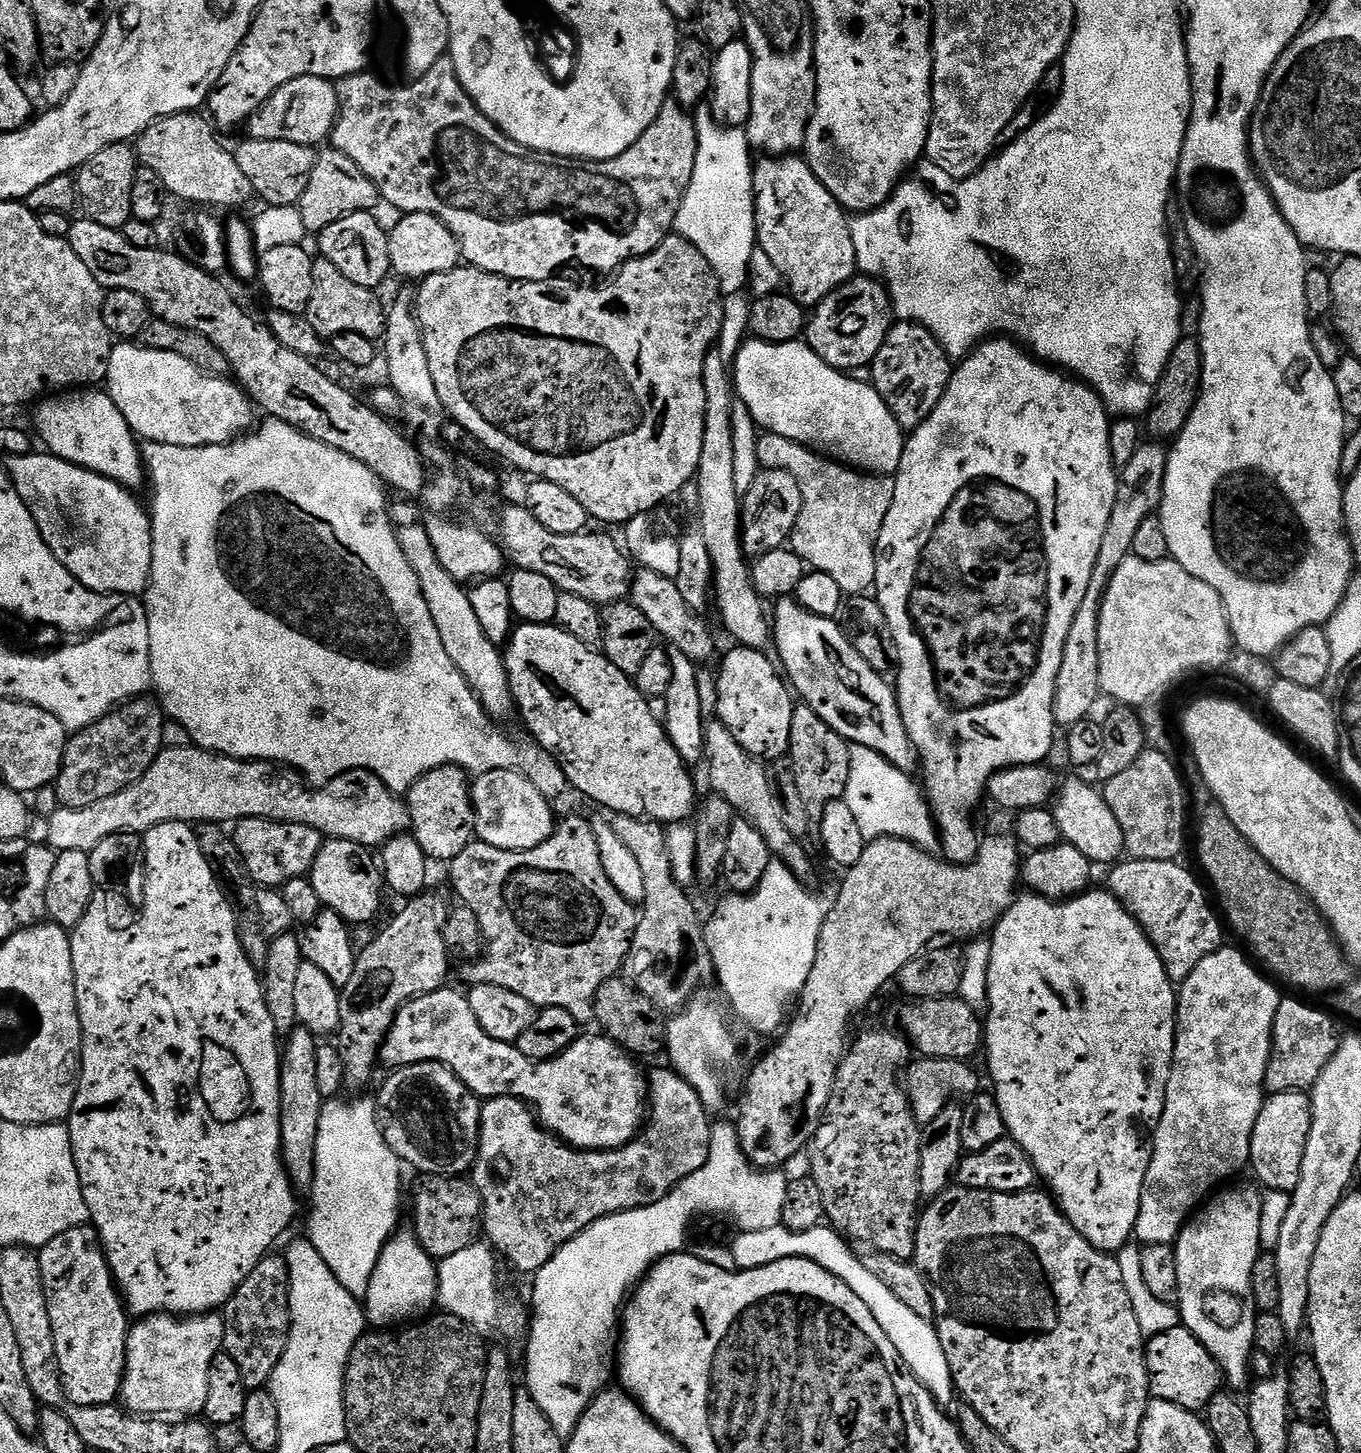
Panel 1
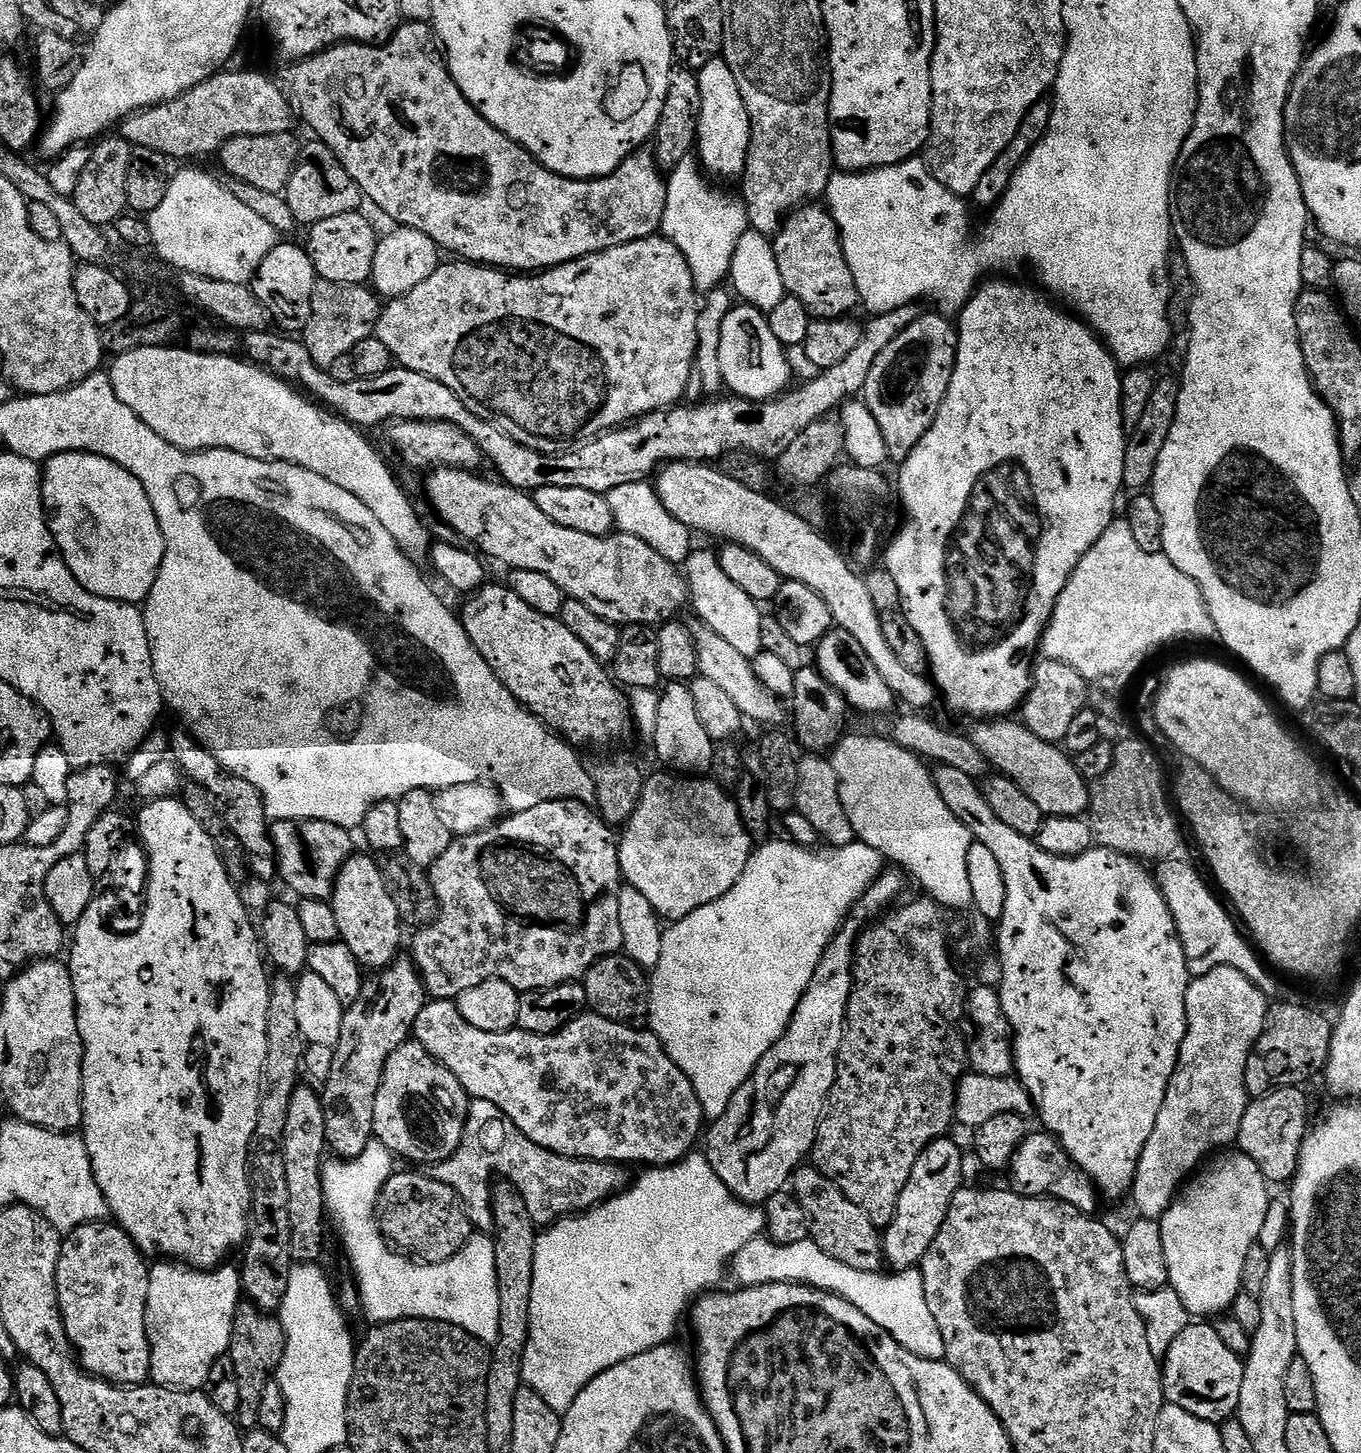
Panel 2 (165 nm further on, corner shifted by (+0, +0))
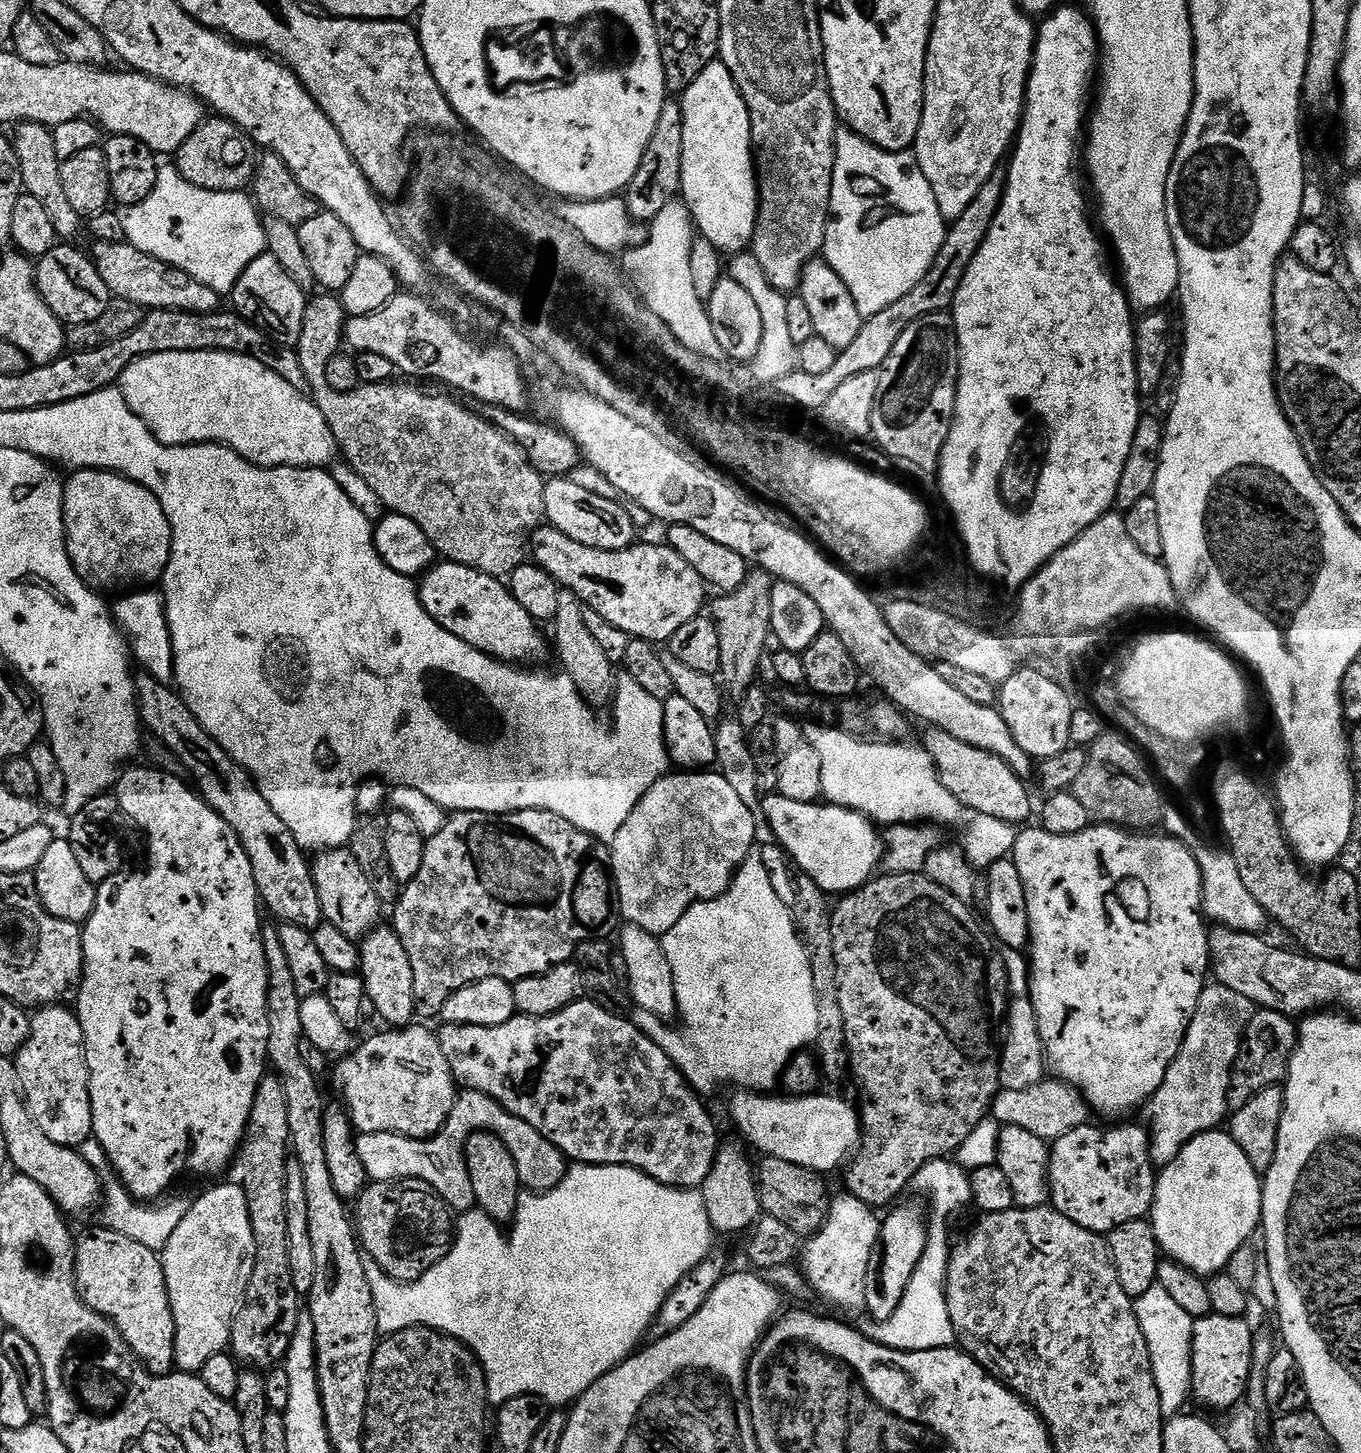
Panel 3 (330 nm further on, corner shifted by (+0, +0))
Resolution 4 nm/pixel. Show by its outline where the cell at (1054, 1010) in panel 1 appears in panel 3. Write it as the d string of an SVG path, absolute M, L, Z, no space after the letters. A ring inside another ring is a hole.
M1028 826L1017 835L1016 844L1013 846L1010 858L1018 866L1018 874L1022 874L1022 886L1026 892L1026 910L1028 911L1028 938L1030 941L1030 953L1032 952L1032 977L1028 980L1027 995L1032 998L1032 1005L1036 1011L1038 1018L1038 1030L1042 1034L1042 1042L1044 1043L1044 1054L1046 1064L1049 1069L1052 1068L1057 1077L1063 1080L1065 1084L1072 1085L1088 1103L1089 1109L1093 1113L1096 1112L1100 1116L1120 1116L1116 1118L1124 1118L1127 1112L1132 1112L1135 1108L1140 1108L1151 1101L1152 1095L1158 1090L1158 1086L1162 1086L1162 1082L1166 1078L1166 1070L1170 1070L1170 1062L1174 1062L1174 1058L1178 1054L1178 1050L1182 1046L1182 1042L1186 1038L1186 1030L1190 1026L1190 1022L1194 1018L1194 1010L1198 1010L1198 998L1202 998L1202 990L1210 980L1210 957L1208 955L1208 933L1209 929L1204 928L1206 925L1206 917L1201 907L1203 898L1203 878L1200 875L1199 864L1195 857L1182 841L1173 839L1168 834L1162 836L1152 836L1156 834L1137 834L1131 830L1123 828L1113 828L1111 826L1089 826L1086 830L1082 830L1073 836L1059 836L1058 834L1050 834L1044 828L1039 826Z

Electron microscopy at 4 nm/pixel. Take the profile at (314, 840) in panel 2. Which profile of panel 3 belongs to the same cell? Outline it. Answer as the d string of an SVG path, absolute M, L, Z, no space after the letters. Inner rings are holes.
M351 847L320 850L315 856L310 867L314 886L318 890L318 902L322 902L325 921L342 930L346 938L357 942L363 941L364 937L369 936L381 923L382 901L378 894L374 894L374 886L370 886L362 866L358 866L358 858L354 858Z

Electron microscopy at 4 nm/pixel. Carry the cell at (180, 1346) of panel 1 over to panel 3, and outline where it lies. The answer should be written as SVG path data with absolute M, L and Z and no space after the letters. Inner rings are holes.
M239 1183L220 1184L209 1192L193 1199L186 1218L174 1230L170 1242L159 1253L164 1267L166 1290L170 1298L170 1310L174 1314L174 1358L176 1368L189 1374L198 1374L214 1354L225 1351L232 1342L232 1324L244 1302L250 1278L254 1274L254 1226L250 1226L250 1210L246 1206L246 1194Z

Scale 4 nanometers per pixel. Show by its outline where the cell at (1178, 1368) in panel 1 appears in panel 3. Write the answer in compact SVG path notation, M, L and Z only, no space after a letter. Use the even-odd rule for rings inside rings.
M1215 1314L1204 1316L1197 1319L1192 1326L1192 1394L1191 1399L1196 1400L1204 1408L1227 1408L1232 1410L1236 1405L1240 1404L1245 1399L1248 1390L1248 1380L1252 1376L1252 1341L1254 1339L1254 1331L1247 1324L1248 1320L1245 1317L1220 1317Z

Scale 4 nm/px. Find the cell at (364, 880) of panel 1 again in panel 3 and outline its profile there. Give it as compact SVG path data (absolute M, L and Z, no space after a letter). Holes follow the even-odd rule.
M378 926L365 936L360 944L360 970L364 980L364 994L367 1003L385 1020L388 1026L408 1026L416 1016L414 998L414 970L410 970L410 958L398 938L395 928Z

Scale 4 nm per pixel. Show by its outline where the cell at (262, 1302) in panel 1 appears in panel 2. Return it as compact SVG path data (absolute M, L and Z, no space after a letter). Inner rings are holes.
M244 1302L237 1307L234 1326L232 1327L232 1347L230 1355L234 1370L238 1370L238 1390L240 1391L240 1411L238 1424L241 1429L252 1430L260 1423L258 1406L266 1386L276 1375L284 1357L284 1327L275 1315L262 1311L251 1302Z

